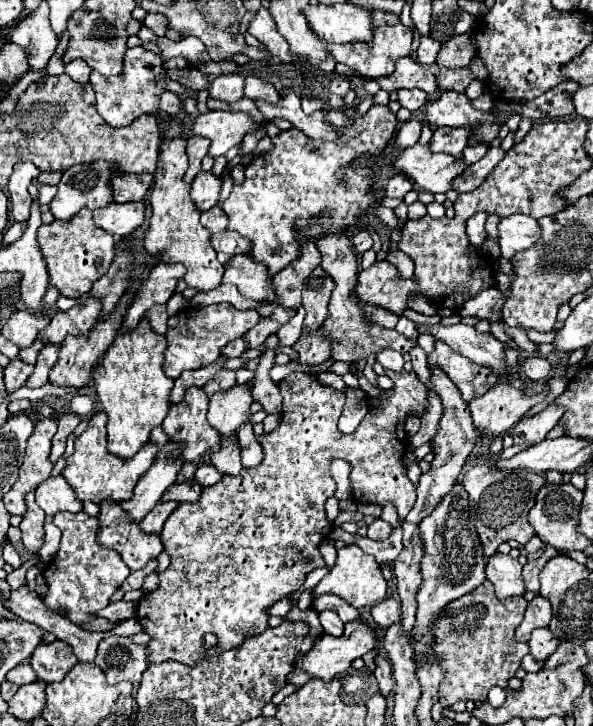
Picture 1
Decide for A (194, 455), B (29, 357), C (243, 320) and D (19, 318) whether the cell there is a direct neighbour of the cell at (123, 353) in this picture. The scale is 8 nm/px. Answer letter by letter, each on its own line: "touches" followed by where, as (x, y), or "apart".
A: touches (166, 414)
B: apart
C: touches (163, 359)
D: apart

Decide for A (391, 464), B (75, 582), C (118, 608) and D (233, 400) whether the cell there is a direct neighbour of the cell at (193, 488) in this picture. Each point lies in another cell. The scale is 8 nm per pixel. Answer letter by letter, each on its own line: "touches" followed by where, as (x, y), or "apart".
A: touches (191, 501)
B: apart
C: apart
D: apart

